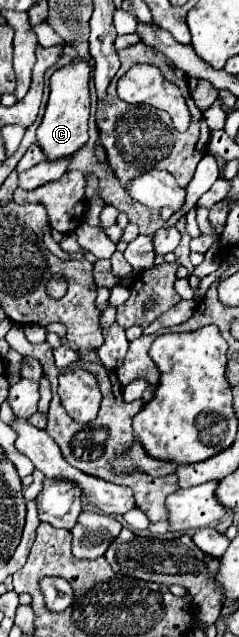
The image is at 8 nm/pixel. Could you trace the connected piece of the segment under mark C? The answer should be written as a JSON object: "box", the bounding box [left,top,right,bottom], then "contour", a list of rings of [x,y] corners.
{"box":[36,60,90,162],"contour":[[[74,60],[70,66],[56,70],[50,78],[50,100],[42,124],[36,130],[36,144],[40,146],[46,160],[54,162],[60,158],[74,156],[88,142],[88,116],[90,116],[90,66],[86,60]]]}

